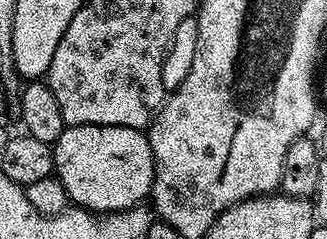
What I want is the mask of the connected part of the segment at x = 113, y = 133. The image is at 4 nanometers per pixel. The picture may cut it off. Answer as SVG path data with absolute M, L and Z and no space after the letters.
M75 125L51 144L55 176L67 189L70 204L94 213L126 211L128 207L144 204L153 189L153 154L145 131L123 125Z

